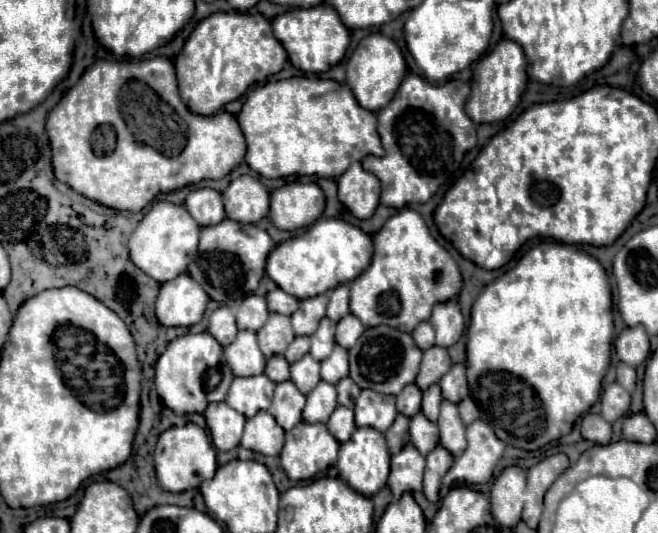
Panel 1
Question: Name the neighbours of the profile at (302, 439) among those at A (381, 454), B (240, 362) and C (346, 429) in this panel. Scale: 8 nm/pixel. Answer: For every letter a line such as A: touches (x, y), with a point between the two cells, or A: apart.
A: touches (337, 454)
B: apart
C: touches (331, 433)

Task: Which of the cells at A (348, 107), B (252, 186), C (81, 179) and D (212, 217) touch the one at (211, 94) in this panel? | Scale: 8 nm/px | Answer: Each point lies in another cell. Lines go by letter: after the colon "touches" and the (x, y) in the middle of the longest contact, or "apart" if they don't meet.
A: touches (259, 83)
B: apart
C: touches (183, 100)
D: apart

